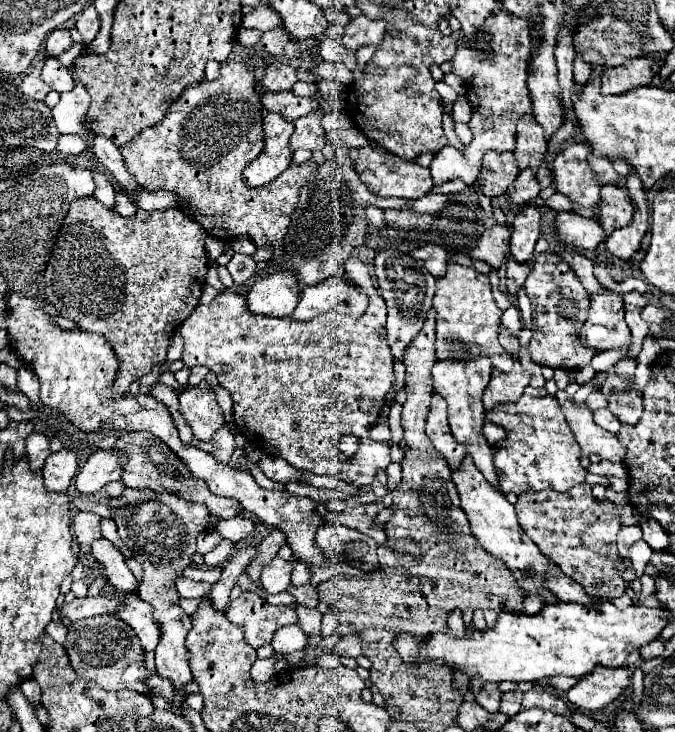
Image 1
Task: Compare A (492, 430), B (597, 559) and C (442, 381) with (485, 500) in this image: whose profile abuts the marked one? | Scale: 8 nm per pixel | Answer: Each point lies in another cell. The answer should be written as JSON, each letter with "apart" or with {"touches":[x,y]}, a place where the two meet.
{"A":"apart","B":{"touches":[529,537]},"C":{"touches":[482,473]}}

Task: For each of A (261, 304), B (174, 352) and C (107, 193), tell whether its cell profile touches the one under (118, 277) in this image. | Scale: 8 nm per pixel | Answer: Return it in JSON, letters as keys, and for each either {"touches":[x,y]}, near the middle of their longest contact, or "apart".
{"A":"apart","B":{"touches":[168,345]},"C":{"touches":[102,204]}}

